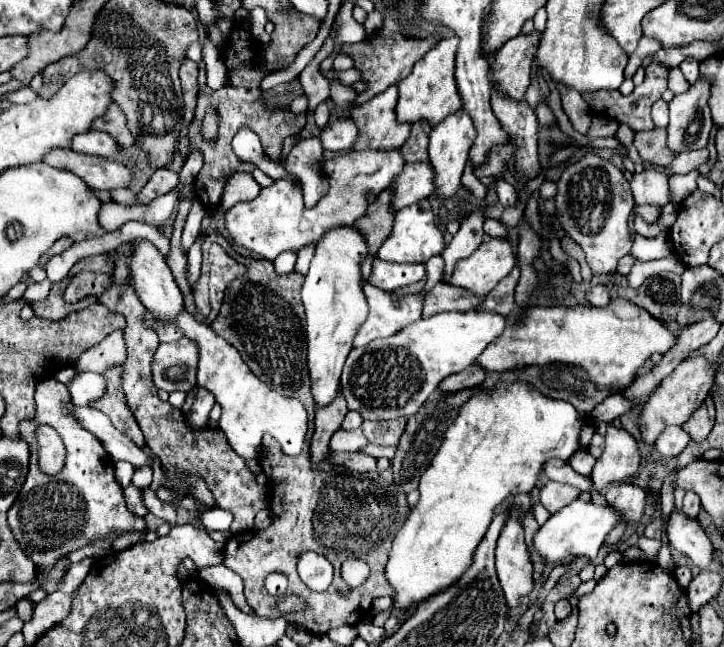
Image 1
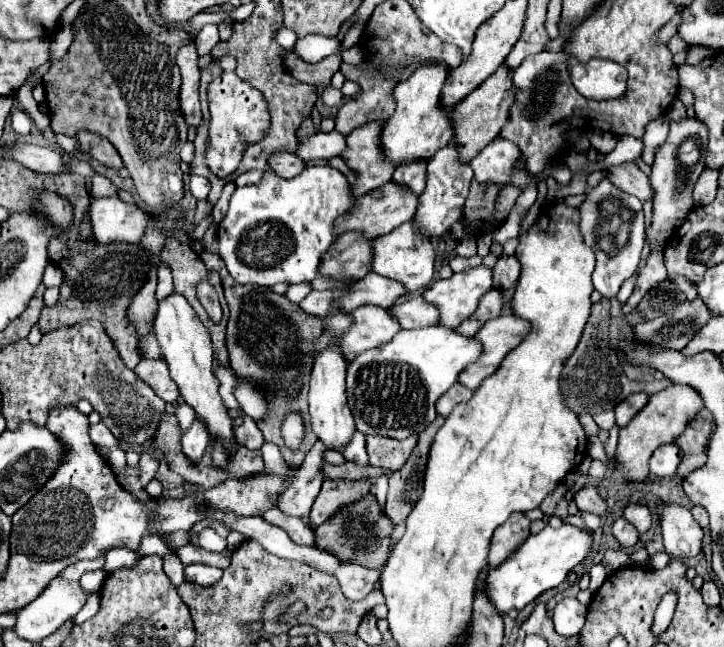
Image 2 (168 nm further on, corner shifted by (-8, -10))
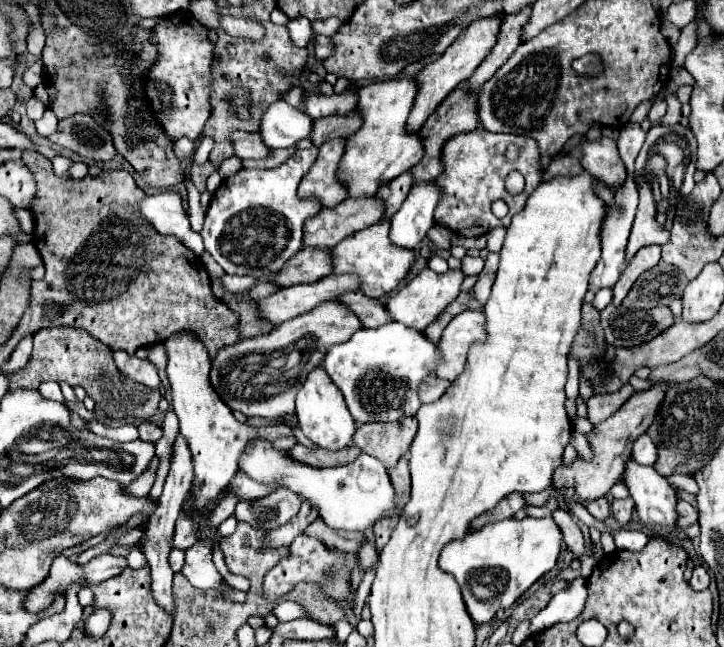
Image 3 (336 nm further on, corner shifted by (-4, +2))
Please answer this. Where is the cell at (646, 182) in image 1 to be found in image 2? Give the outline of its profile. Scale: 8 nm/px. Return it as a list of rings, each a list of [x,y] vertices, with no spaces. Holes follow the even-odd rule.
[[[624,162],[618,166],[608,168],[606,178],[622,192],[628,192],[636,196],[638,200],[652,200],[652,188],[648,184],[648,176],[634,164],[634,162]]]

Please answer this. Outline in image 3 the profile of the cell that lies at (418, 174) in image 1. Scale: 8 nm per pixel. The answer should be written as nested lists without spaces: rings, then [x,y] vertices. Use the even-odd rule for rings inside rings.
[[[378,196],[346,198],[334,208],[324,208],[318,216],[306,222],[306,244],[318,248],[332,248],[350,234],[368,228],[382,220],[386,204]]]

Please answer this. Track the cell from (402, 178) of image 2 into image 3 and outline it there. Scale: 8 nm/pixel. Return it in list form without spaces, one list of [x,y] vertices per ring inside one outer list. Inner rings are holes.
[[[404,172],[402,176],[382,184],[378,188],[378,198],[382,198],[386,202],[386,216],[384,220],[390,220],[394,216],[394,212],[402,206],[408,190],[412,188],[414,184],[414,178],[412,178],[412,172]]]

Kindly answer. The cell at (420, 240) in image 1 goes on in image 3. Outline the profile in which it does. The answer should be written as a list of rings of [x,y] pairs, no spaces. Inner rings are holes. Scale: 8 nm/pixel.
[[[382,220],[360,232],[354,232],[350,238],[336,244],[332,248],[334,274],[344,274],[344,272],[358,274],[362,280],[362,292],[370,298],[382,298],[394,288],[398,288],[400,282],[408,276],[410,268],[414,266],[416,256],[412,248],[402,248],[392,244],[388,234],[390,234],[390,220]]]

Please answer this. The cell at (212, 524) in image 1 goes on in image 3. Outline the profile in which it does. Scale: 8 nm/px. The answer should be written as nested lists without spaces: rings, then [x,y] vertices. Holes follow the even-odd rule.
[[[196,542],[186,550],[186,564],[182,568],[182,574],[196,588],[221,589],[222,576],[212,562],[212,548],[208,542]]]

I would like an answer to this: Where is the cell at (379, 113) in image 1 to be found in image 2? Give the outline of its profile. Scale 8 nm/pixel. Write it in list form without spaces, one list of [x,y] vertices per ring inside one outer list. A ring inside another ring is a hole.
[[[384,122],[364,124],[346,136],[346,152],[340,158],[356,174],[356,182],[352,184],[356,198],[390,182],[394,174],[394,166],[384,160],[378,144],[382,126]]]

